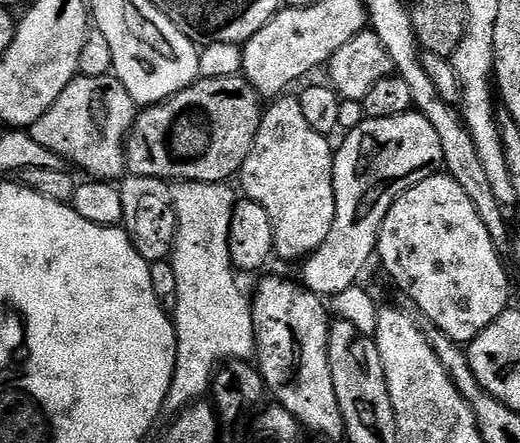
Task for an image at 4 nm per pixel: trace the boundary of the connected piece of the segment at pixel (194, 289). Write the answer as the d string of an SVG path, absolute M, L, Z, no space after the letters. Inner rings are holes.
M179 180L171 187L177 228L173 251L168 257L172 270L176 270L176 306L172 310L176 330L176 370L165 406L165 411L170 414L177 414L188 405L201 401L209 393L210 381L221 365L231 360L249 361L256 352L254 310L247 293L245 296L238 285L239 277L228 250L228 230L232 226L232 210L236 203L236 195L230 187L226 182L205 184L195 180Z

